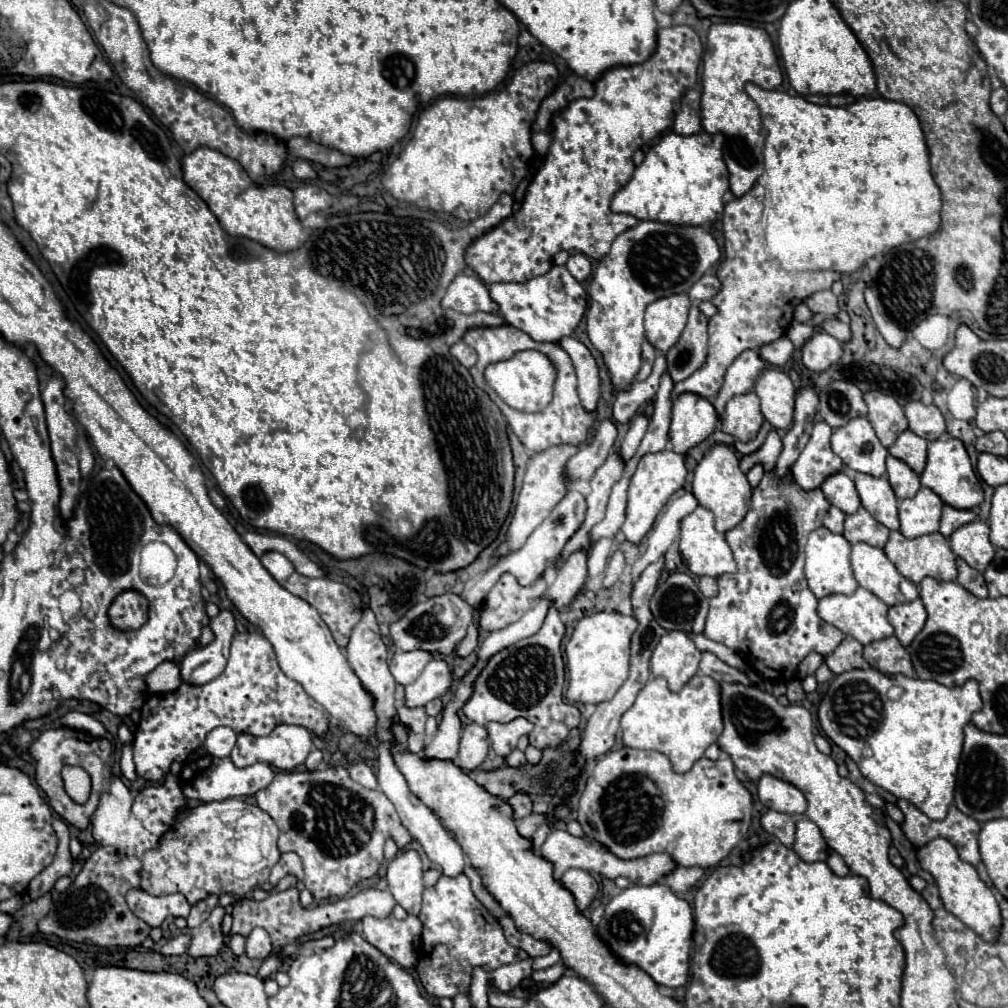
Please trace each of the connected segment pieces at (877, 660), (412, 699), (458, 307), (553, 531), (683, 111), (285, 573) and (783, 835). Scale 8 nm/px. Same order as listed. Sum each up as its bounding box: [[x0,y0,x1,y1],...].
[[864,637,914,677],[406,661,452,707],[442,273,500,313],[462,491,586,605],[673,89,702,135],[260,551,294,583],[762,811,796,847]]

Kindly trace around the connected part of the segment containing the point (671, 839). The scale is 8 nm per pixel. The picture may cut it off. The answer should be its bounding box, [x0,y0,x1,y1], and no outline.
[576,747,752,869]

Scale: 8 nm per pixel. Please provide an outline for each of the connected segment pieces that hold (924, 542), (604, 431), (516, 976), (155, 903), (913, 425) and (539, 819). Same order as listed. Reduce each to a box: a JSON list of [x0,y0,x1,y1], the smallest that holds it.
[[884,531,956,583],[566,419,618,481],[490,959,532,993],[126,889,190,927],[904,401,946,441],[516,813,546,837]]

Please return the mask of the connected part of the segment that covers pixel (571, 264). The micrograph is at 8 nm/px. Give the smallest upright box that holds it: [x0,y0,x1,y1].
[566,253,593,281]

